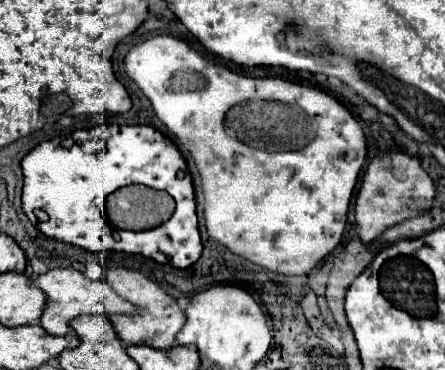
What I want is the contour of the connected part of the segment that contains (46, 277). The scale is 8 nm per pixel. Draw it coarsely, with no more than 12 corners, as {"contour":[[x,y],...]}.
{"contour":[[51,269],[33,285],[47,295],[41,325],[71,333],[81,315],[137,313],[107,281]]}

